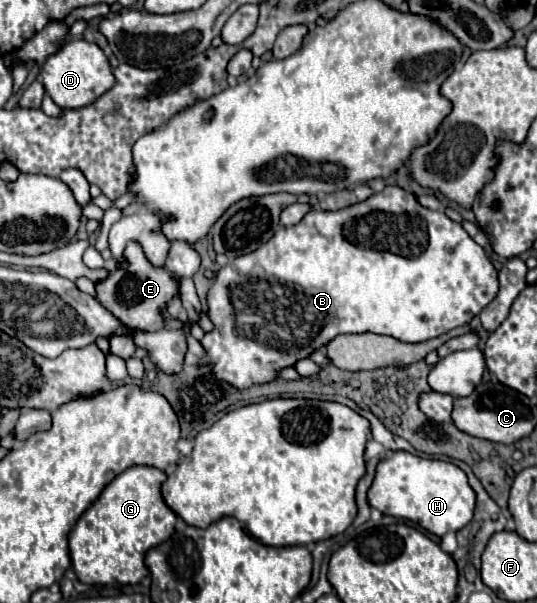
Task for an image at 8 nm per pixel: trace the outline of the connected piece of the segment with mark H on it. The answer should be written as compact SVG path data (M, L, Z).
M393 451L379 461L373 485L367 491L367 501L385 515L409 519L429 533L443 537L449 531L459 531L471 521L475 491L469 487L467 475L449 461L423 459L407 451Z

